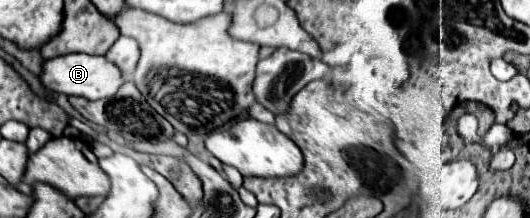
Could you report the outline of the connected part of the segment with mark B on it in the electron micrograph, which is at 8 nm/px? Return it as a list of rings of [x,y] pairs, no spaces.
[[[66,54],[52,60],[44,60],[40,82],[46,90],[66,94],[66,96],[82,96],[88,100],[108,98],[112,96],[118,86],[122,86],[128,78],[118,72],[114,64],[110,64],[104,56],[90,56],[90,54]]]

